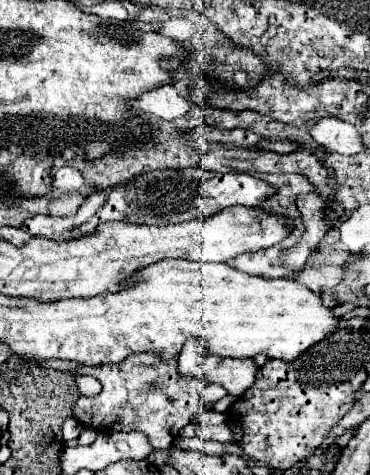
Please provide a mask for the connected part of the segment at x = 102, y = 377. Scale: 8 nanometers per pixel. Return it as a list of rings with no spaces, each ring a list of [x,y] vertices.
[[[155,353],[131,355],[115,365],[81,367],[73,375],[93,375],[103,385],[97,397],[79,397],[73,405],[75,419],[85,427],[115,429],[115,431],[143,431],[155,449],[169,449],[179,437],[181,429],[203,411],[199,391],[209,385],[203,377],[179,377],[177,361],[159,361]]]

